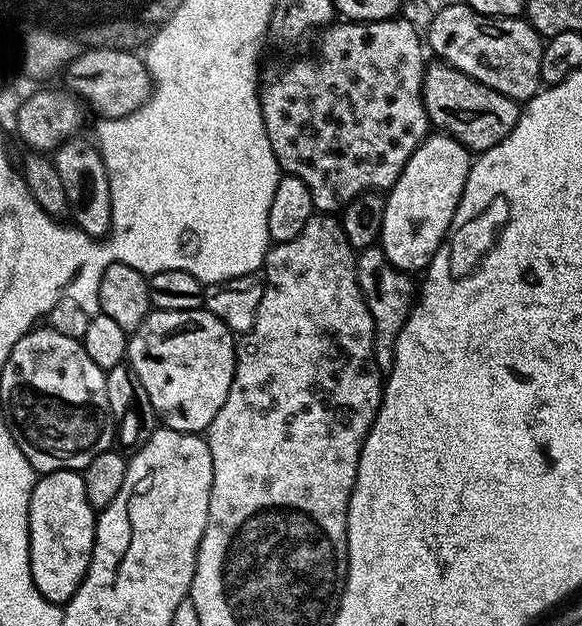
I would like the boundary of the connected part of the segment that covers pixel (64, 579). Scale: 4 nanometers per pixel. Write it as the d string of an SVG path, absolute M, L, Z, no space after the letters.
M61 469L55 473L43 473L35 480L34 490L28 503L28 527L30 528L30 570L32 579L53 605L62 607L71 601L80 587L84 575L90 566L90 554L94 551L94 531L96 528L96 510L88 503L84 495L84 479L81 472L73 469Z

